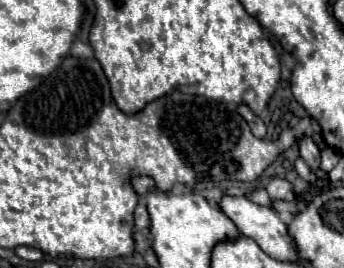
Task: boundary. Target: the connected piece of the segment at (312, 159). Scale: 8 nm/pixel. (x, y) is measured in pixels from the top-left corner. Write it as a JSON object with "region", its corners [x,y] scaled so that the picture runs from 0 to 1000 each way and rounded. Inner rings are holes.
{"region":[[[884,511],[872,534],[872,586],[913,631],[930,631],[930,556],[919,549],[919,534],[901,511]]]}

